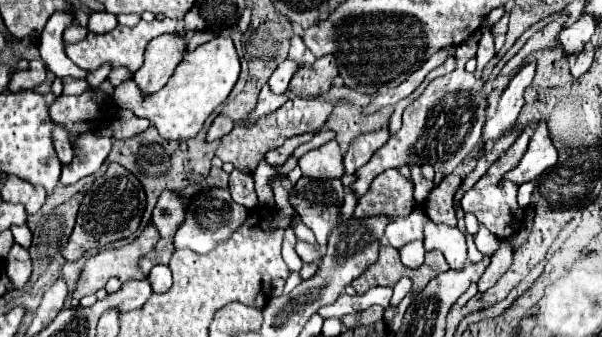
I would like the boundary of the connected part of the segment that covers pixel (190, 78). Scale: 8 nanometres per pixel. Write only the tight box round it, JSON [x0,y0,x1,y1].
[112,37,240,139]

